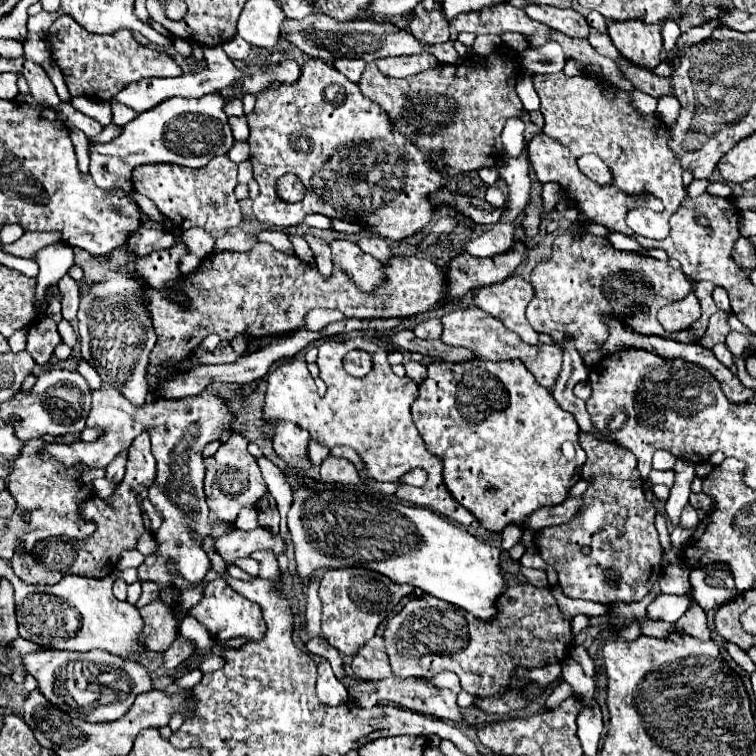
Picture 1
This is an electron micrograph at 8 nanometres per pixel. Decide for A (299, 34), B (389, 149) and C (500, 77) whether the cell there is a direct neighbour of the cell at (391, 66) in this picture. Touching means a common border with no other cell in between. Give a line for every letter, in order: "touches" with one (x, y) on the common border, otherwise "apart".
A: touches (410, 54)
B: apart
C: touches (402, 77)

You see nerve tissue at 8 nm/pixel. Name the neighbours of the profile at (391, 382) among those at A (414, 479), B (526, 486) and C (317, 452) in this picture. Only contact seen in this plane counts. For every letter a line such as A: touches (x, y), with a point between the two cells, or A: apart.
A: touches (414, 485)
B: touches (436, 458)
C: touches (321, 442)

